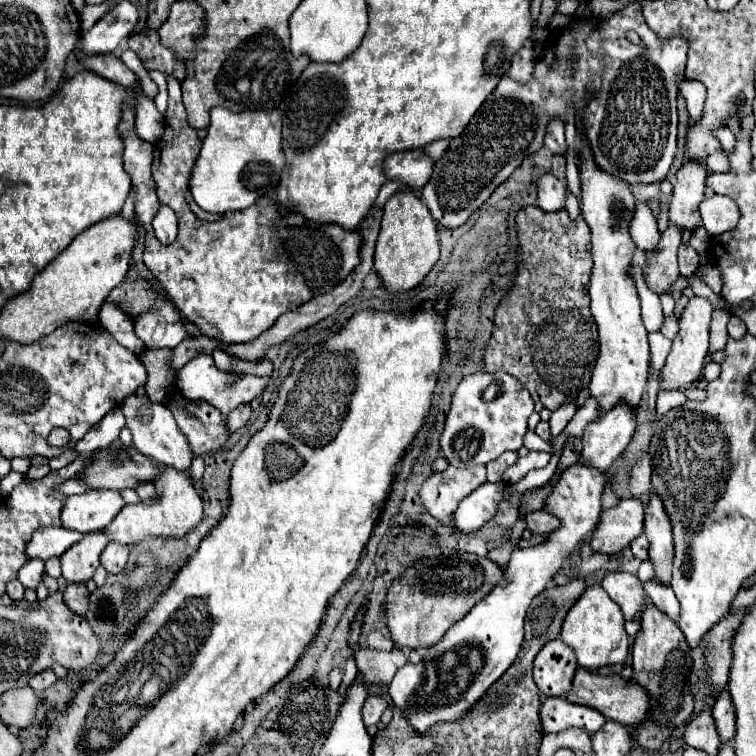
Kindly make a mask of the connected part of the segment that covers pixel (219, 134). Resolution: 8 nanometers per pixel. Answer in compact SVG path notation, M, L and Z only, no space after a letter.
M226 108L210 110L208 136L202 142L196 160L190 192L194 202L212 214L244 210L260 196L276 198L278 182L286 166L282 152L282 112L230 112Z

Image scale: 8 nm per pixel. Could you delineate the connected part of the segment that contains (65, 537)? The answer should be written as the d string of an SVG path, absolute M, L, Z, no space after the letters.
M60 526L58 528L38 528L26 546L26 556L40 558L40 560L48 560L52 556L62 556L62 552L66 552L80 538L82 538L82 534L60 528Z

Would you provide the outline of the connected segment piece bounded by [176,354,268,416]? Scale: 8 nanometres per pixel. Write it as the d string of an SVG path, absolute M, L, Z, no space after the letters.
M200 354L200 356L192 358L188 364L184 364L178 370L176 388L182 392L182 396L186 396L190 400L202 398L202 400L210 402L214 408L218 408L226 416L238 404L248 404L258 394L262 394L262 390L266 388L266 382L268 382L268 378L258 378L258 376L250 376L250 374L230 374L230 372L222 372L222 370L218 370L214 366L214 360L212 360L210 354Z

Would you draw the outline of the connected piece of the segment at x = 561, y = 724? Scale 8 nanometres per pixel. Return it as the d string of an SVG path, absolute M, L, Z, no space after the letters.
M546 698L540 710L540 720L544 732L562 732L566 728L578 726L588 734L594 734L606 722L598 710L564 702L564 698Z

